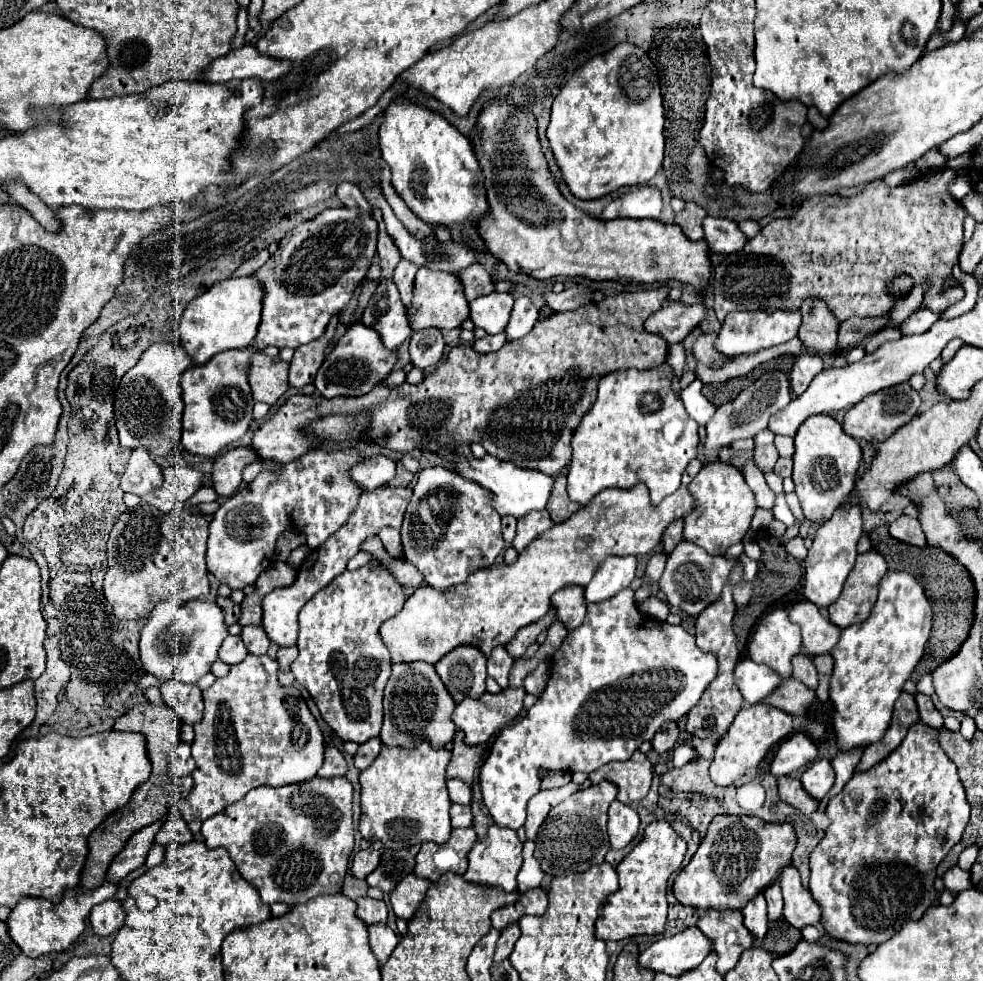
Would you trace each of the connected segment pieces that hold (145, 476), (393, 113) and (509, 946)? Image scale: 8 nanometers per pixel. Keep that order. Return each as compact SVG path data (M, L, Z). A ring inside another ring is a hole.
M135 448L121 476L121 490L143 496L161 486L163 474L145 448Z
M403 96L395 98L379 128L383 160L391 168L391 184L405 204L427 224L475 226L487 212L483 174L469 140L441 114L427 110Z
M511 924L507 926L505 930L501 930L501 938L497 942L497 948L495 948L495 962L501 962L501 960L507 960L513 952L513 946L519 938L519 926L517 924Z

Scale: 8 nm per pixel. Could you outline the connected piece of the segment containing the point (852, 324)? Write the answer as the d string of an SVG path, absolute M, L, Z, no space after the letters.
M889 314L881 318L849 318L839 324L839 352L859 346L867 336L883 330L889 322Z

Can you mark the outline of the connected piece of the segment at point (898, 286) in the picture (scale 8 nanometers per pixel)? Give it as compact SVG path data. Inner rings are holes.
M901 274L901 276L891 280L889 296L893 296L895 302L899 302L899 300L903 300L911 292L911 288L913 288L913 278L909 278L909 274Z

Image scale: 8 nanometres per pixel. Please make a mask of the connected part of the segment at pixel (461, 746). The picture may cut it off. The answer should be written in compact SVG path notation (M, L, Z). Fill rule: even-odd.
M455 730L451 754L453 754L453 758L451 758L449 766L447 766L447 778L461 778L463 782L471 784L477 768L483 762L485 746L467 746L463 742L461 730Z

